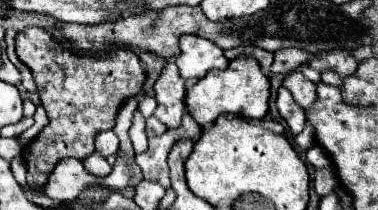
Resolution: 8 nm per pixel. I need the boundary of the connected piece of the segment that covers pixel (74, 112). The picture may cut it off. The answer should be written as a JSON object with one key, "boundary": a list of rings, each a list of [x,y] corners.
{"boundary":[[[26,28],[18,34],[16,54],[32,70],[42,106],[50,118],[50,124],[22,150],[26,182],[36,192],[42,192],[58,162],[66,158],[82,162],[92,154],[96,134],[114,128],[122,102],[140,90],[146,72],[130,48],[114,48],[103,55],[80,54],[64,48],[42,28]]]}

